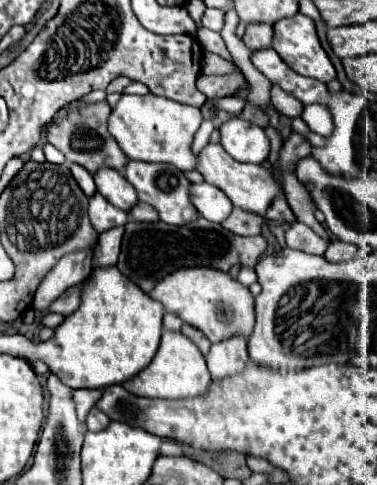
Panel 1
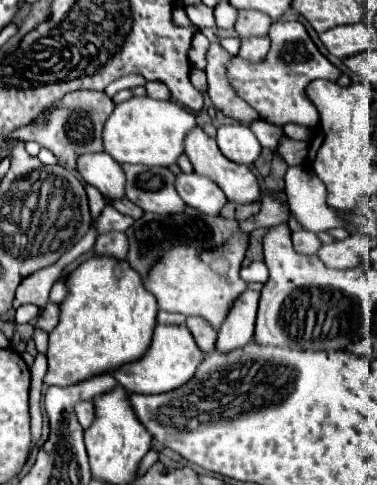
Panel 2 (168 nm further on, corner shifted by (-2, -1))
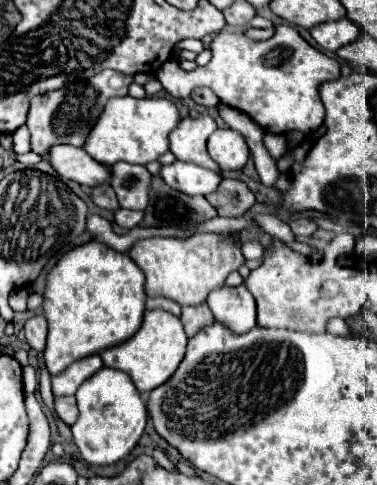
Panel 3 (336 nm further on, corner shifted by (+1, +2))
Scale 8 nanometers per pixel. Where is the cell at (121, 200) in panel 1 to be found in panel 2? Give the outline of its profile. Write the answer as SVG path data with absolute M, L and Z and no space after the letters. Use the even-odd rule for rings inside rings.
M80 155L76 165L82 181L96 187L104 197L118 199L124 195L124 171L110 155Z

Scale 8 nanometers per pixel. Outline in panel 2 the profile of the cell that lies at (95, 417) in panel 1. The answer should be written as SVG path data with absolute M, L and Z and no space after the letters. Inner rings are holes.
M80 401L80 403L76 403L74 413L76 413L76 417L78 417L78 421L80 421L80 425L82 425L84 429L88 429L90 423L94 421L94 405L92 405L90 401Z

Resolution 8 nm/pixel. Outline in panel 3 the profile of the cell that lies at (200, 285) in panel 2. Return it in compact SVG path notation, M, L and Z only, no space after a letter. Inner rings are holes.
M215 232L195 234L191 238L145 238L129 250L129 256L145 274L147 296L163 296L177 302L179 306L205 304L209 292L221 288L227 276L245 264L241 246Z

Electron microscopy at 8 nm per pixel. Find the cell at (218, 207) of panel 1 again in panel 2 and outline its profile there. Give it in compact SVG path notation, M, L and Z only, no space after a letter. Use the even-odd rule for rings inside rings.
M194 171L176 175L176 191L186 205L206 215L218 215L226 203L226 195L222 193L222 189L208 177L202 177Z

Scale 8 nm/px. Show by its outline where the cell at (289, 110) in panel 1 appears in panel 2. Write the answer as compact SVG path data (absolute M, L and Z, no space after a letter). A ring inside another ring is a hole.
M298 21L288 23L272 23L270 27L272 45L264 61L260 63L248 63L246 59L240 59L236 55L228 61L228 83L240 97L250 103L260 115L262 121L268 121L272 125L286 125L296 123L304 127L318 127L320 115L318 109L310 99L306 99L306 87L314 79L330 79L336 81L340 77L340 69L334 67L312 43L306 29Z

